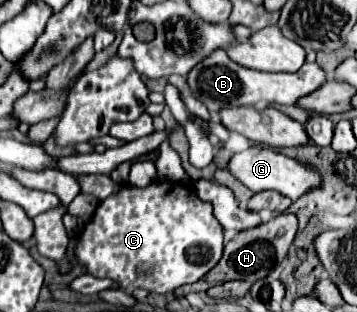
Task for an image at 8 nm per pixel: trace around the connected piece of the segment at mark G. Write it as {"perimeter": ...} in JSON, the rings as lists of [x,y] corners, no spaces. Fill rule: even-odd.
{"perimeter":[[[250,146],[248,150],[234,154],[228,160],[228,170],[236,180],[240,180],[252,192],[276,190],[276,192],[282,192],[284,196],[292,198],[292,200],[296,200],[298,196],[308,192],[308,188],[314,188],[320,184],[320,174],[314,168],[302,166],[294,158],[288,158],[288,156],[284,156],[272,148],[262,148],[262,146]]]}

